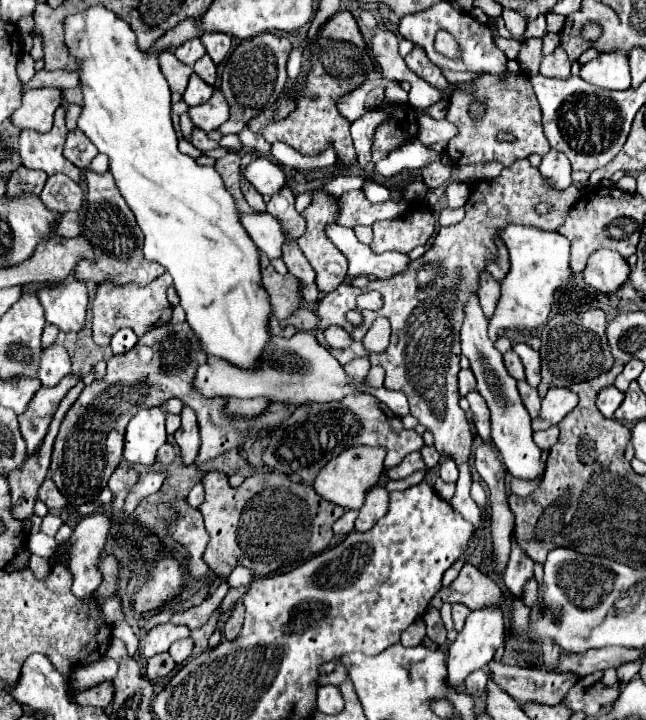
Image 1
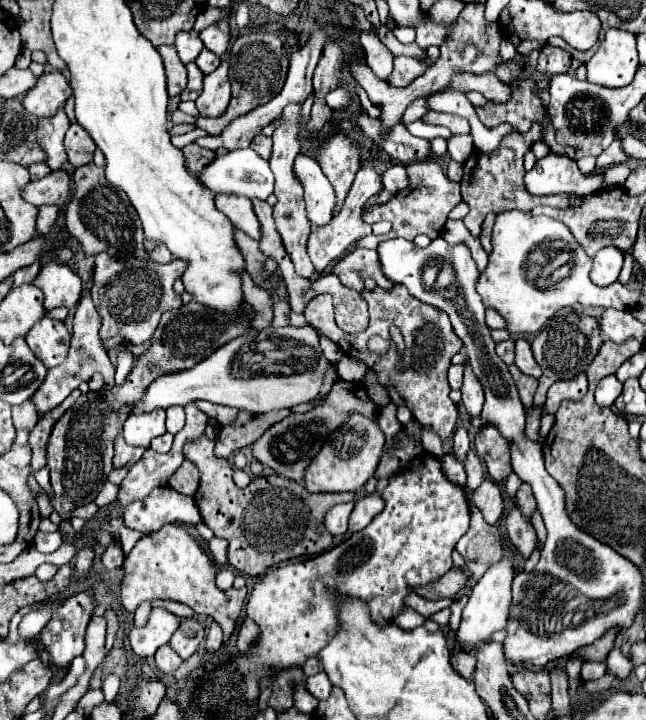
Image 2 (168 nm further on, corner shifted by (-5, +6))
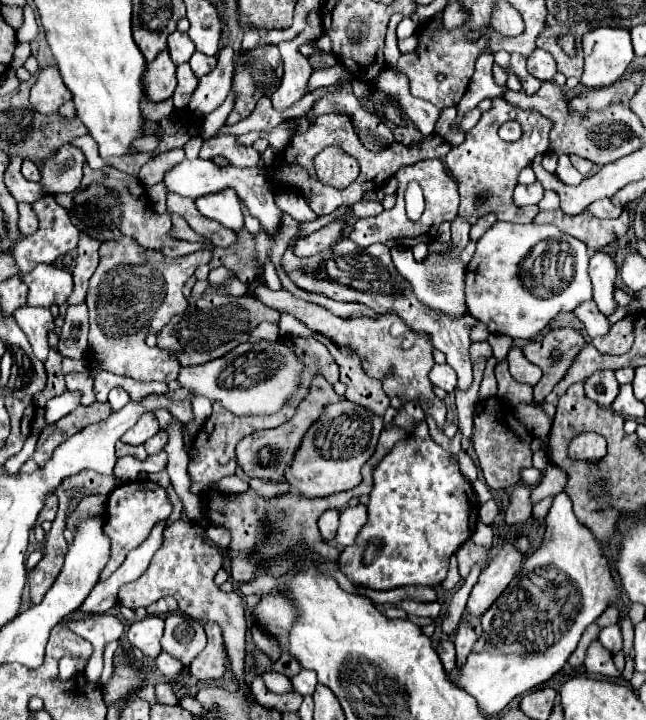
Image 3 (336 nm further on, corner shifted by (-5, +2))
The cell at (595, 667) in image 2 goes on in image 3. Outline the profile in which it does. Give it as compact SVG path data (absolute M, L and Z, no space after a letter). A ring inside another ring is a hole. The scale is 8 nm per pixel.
M595 640L585 654L585 670L589 674L601 674L609 678L619 678L619 670L613 664L613 654L601 646L599 640Z

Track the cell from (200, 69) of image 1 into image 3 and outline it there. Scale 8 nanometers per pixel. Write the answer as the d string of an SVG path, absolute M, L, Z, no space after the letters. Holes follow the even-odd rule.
M195 52L195 54L191 56L191 60L189 60L189 66L191 66L191 70L195 72L195 76L201 78L201 76L205 76L209 70L213 70L215 62L217 62L217 60L215 60L213 56L205 56L205 54L201 54L201 52Z

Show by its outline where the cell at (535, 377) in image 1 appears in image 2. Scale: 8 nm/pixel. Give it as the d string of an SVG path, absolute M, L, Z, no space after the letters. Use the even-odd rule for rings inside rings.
M517 340L515 366L517 366L523 374L527 374L527 376L533 376L533 378L539 378L539 376L541 376L541 368L539 368L539 364L537 364L535 358L533 358L531 344L529 344L527 340Z

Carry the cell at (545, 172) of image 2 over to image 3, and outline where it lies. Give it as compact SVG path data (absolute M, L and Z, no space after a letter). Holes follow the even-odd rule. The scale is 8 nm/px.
M539 182L531 184L531 186L517 186L515 192L513 192L513 204L517 208L523 208L523 206L531 206L531 204L539 204L543 196L543 186Z

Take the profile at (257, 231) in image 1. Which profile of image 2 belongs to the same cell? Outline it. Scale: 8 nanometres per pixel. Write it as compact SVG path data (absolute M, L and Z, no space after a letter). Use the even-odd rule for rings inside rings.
M219 194L215 206L233 222L235 228L243 230L255 240L261 240L261 224L253 212L249 198L235 194Z

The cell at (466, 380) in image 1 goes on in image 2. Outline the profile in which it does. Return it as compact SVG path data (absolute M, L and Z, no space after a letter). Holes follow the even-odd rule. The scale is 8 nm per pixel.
M449 366L447 378L449 378L449 386L451 386L453 390L461 390L461 384L463 384L463 370L465 370L465 366Z

